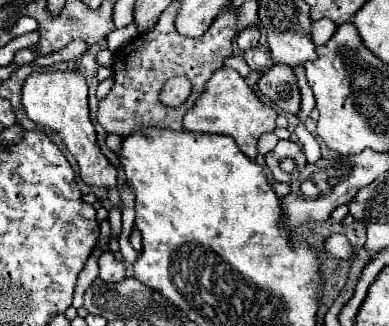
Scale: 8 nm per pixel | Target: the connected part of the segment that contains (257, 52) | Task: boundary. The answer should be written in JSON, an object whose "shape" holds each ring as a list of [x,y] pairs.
{"shape":[[[263,44],[245,50],[245,52],[243,52],[243,58],[245,58],[245,62],[249,64],[251,70],[259,70],[259,72],[269,70],[269,66],[273,64],[273,60],[271,60],[271,56],[269,56],[269,50],[267,50],[267,46],[263,46]]]}

